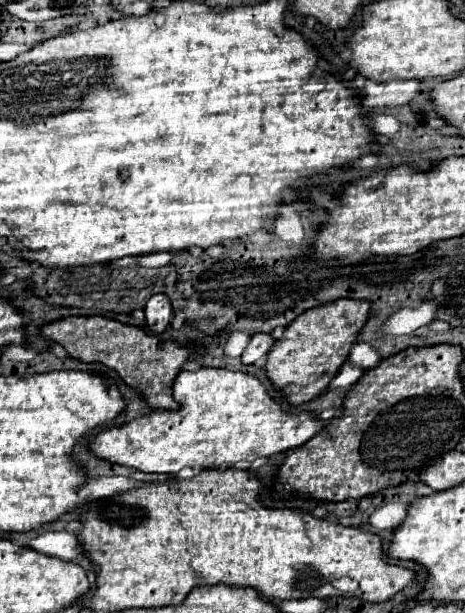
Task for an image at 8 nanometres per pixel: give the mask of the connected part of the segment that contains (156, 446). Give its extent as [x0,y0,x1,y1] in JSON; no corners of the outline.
[90,366,326,474]

